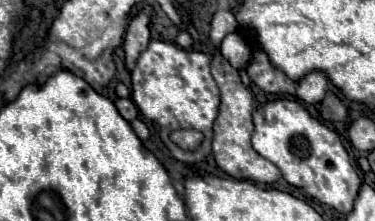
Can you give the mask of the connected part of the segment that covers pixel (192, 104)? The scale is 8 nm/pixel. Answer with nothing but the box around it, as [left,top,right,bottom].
[132,40,218,164]

